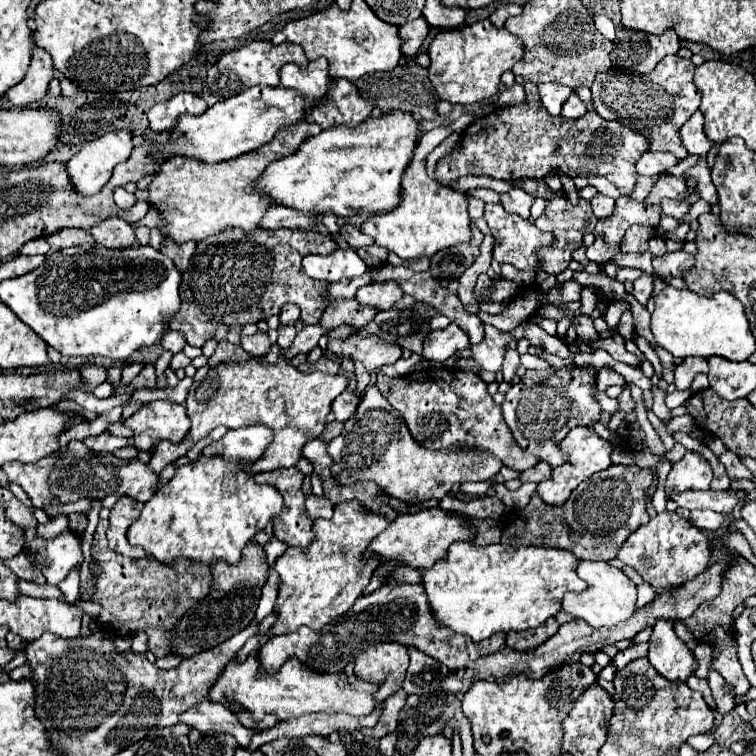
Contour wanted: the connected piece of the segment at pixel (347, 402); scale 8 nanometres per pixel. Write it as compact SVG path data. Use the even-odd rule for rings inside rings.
M344 391L340 393L334 403L332 403L332 413L338 421L346 421L346 417L352 417L354 411L356 411L356 405L358 405L360 397L352 391Z

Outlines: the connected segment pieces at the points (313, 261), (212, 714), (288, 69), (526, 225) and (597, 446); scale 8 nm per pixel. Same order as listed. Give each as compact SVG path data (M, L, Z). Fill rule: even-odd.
M336 249L330 255L306 255L302 261L304 271L322 281L340 281L360 277L368 271L366 263L354 249Z
M210 701L190 707L186 713L182 713L180 721L190 725L192 729L198 729L202 735L228 733L242 747L248 747L250 745L250 737L260 733L260 729L244 727L238 721L238 717L234 715L234 711L230 711L226 705L218 705L218 703L210 703Z
M322 57L310 61L304 69L294 63L286 63L280 69L280 85L286 89L300 91L300 95L306 101L306 109L326 93L328 81L328 61Z
M500 203L486 205L484 219L498 239L494 245L494 259L500 265L512 265L516 269L534 269L536 257L534 251L552 243L552 235L544 235L532 221L510 215L502 209Z
M574 427L566 435L566 439L562 439L558 443L558 447L562 449L562 453L568 455L566 463L562 463L560 467L556 467L552 471L552 477L546 479L546 481L542 481L542 483L538 483L538 489L536 489L536 493L542 497L542 501L546 505L562 505L570 497L572 489L576 489L584 479L588 479L590 475L594 475L594 473L610 467L612 445L606 439L598 437L590 427Z

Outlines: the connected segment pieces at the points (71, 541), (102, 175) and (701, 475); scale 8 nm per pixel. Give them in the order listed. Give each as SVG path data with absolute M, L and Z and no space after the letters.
M70 529L62 531L54 541L44 541L36 537L30 543L30 553L34 553L36 567L46 577L48 585L58 585L66 579L72 567L80 567L84 557L80 551L80 537Z
M128 129L122 131L110 131L106 135L102 135L96 141L84 143L82 149L66 163L66 171L70 177L70 185L74 185L74 191L78 191L78 195L88 197L88 195L96 195L112 177L112 169L126 161L132 153L132 133Z
M686 451L684 459L672 465L666 477L666 495L682 493L682 491L706 491L710 489L712 469L706 465L706 459L698 453Z

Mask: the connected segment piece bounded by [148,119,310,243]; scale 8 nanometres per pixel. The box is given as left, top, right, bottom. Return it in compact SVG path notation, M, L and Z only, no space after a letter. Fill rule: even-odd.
M302 119L294 125L282 127L262 149L244 153L236 159L212 165L192 157L170 157L164 161L148 185L148 191L150 205L160 209L168 223L168 237L172 237L176 243L186 243L202 241L226 227L238 227L242 231L256 229L258 221L266 215L266 209L274 207L274 203L260 193L246 193L246 187L252 187L272 161L296 153L298 145L306 141L308 135L310 123Z

